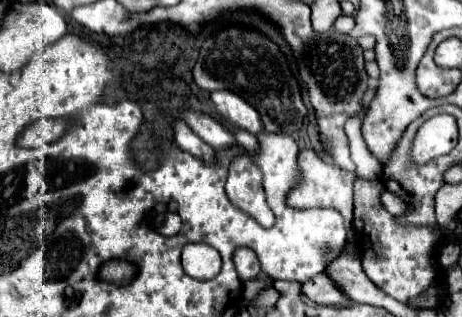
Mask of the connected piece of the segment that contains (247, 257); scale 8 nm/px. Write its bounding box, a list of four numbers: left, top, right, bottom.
[233,246,261,280]

